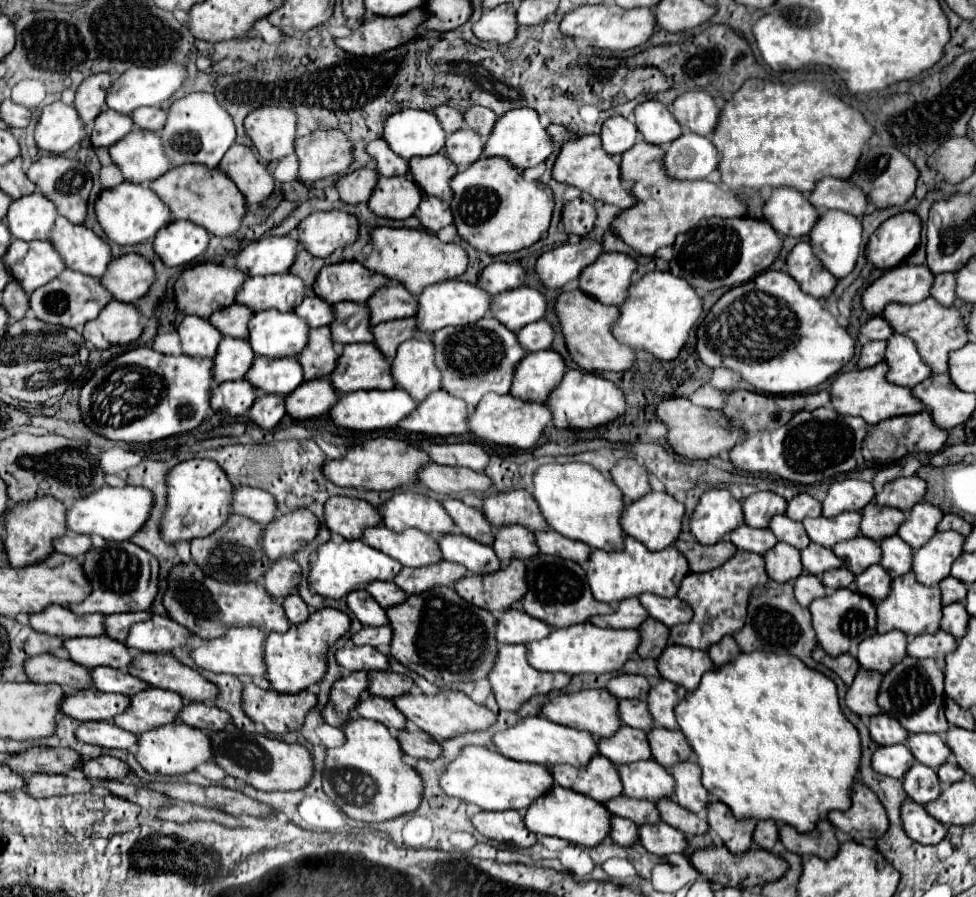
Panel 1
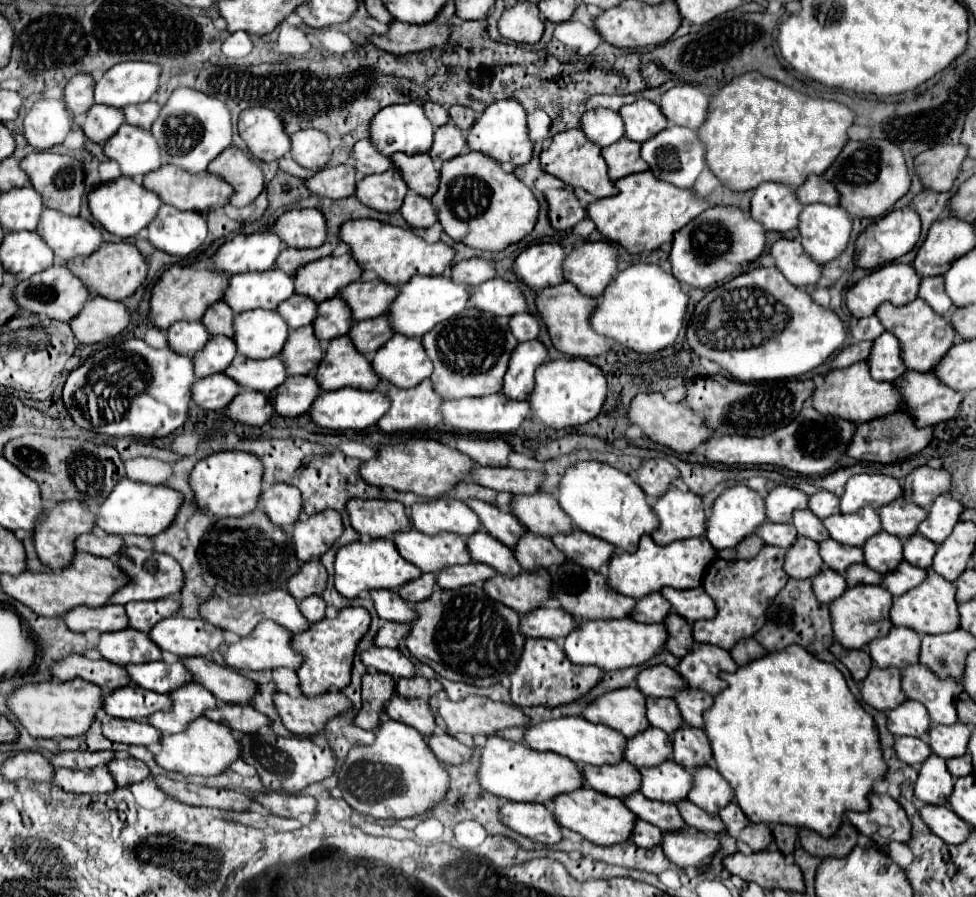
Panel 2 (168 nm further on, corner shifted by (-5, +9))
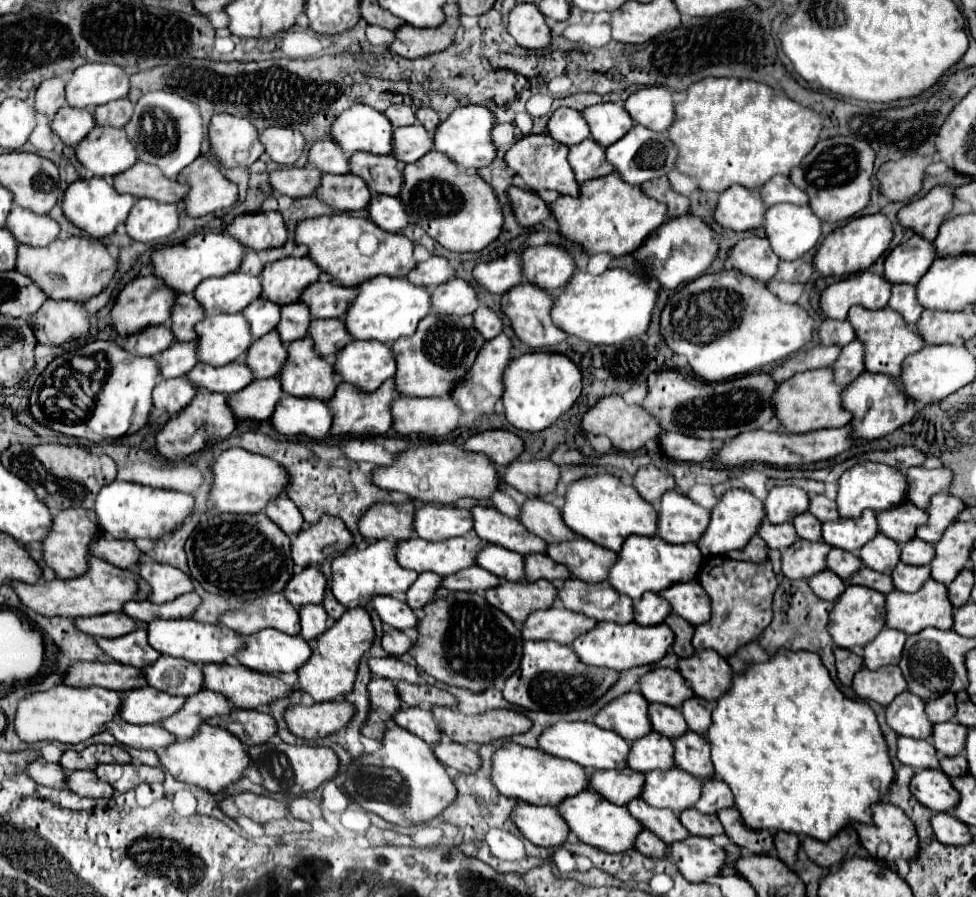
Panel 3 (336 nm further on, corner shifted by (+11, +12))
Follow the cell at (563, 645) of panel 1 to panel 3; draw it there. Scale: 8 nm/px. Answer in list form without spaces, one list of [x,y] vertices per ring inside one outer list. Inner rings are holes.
[[[598,622],[592,630],[580,634],[570,648],[576,652],[576,656],[580,656],[584,664],[604,666],[604,668],[622,672],[632,666],[646,666],[646,664],[658,662],[660,658],[664,658],[670,646],[672,646],[672,630],[666,624],[640,626],[636,622],[628,622],[628,624]]]

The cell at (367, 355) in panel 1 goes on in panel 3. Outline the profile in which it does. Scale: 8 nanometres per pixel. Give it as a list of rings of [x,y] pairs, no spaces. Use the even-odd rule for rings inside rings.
[[[310,336],[288,344],[288,360],[280,372],[280,380],[286,394],[302,398],[314,396],[328,400],[338,388],[336,370],[318,356]]]

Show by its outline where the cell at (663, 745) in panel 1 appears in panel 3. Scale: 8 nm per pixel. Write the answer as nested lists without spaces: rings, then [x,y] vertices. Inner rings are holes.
[[[688,730],[686,734],[678,736],[672,744],[674,744],[674,764],[680,770],[684,770],[696,778],[714,776],[710,748],[708,748],[706,738]]]

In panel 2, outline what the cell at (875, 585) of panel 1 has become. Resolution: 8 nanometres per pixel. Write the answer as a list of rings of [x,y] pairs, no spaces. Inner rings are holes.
[[[902,561],[892,573],[884,575],[884,587],[892,595],[904,595],[912,587],[918,587],[926,577],[928,577],[926,569],[920,569],[910,565],[908,561]]]

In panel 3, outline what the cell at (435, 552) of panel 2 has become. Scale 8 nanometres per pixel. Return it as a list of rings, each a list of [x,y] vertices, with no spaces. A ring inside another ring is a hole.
[[[418,536],[396,542],[396,558],[402,568],[414,572],[436,572],[448,576],[460,568],[476,564],[476,552],[482,540],[478,536],[458,536],[438,542],[428,542]]]

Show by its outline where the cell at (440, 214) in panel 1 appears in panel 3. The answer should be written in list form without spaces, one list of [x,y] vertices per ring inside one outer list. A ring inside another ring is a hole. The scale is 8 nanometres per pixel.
[[[374,194],[368,204],[368,214],[374,224],[388,232],[400,232],[408,226],[408,214],[404,212],[404,204],[396,196]]]

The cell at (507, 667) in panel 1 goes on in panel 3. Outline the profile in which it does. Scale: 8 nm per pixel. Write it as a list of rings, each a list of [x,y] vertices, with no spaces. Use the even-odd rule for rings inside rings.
[[[526,640],[520,668],[506,680],[502,694],[504,694],[504,700],[516,706],[522,706],[526,710],[568,712],[568,710],[590,706],[616,680],[618,680],[618,674],[614,670],[582,664],[580,658],[568,646],[562,646],[552,640],[546,640],[546,642]]]

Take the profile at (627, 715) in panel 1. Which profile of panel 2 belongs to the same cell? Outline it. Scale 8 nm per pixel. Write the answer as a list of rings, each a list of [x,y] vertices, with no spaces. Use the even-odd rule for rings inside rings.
[[[648,699],[648,721],[652,723],[652,727],[660,727],[662,731],[674,733],[684,725],[684,719],[678,711],[678,705],[674,699]]]

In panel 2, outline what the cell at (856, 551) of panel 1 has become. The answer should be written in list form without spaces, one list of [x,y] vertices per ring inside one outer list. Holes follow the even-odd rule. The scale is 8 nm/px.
[[[886,531],[882,535],[876,535],[876,539],[870,539],[868,545],[862,547],[866,565],[874,571],[886,575],[892,569],[896,569],[902,563],[902,541]]]

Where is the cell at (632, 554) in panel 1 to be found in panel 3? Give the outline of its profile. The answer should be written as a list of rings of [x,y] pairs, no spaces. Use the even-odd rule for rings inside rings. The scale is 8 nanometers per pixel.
[[[628,536],[626,542],[622,544],[622,550],[618,552],[618,560],[610,568],[608,580],[612,588],[620,594],[630,596],[634,602],[642,598],[644,592],[660,592],[672,584],[678,582],[690,582],[696,578],[700,570],[700,560],[702,554],[696,544],[668,544],[660,540],[658,536]]]

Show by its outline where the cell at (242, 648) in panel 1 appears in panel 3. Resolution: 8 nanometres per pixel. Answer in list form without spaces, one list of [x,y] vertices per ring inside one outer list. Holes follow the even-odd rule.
[[[266,628],[244,636],[244,646],[236,660],[264,674],[270,672],[296,672],[300,664],[310,658],[310,646],[300,636],[288,636],[280,630]]]

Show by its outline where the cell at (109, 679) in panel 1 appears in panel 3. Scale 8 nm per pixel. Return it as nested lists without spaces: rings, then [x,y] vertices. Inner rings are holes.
[[[160,656],[154,664],[140,668],[148,686],[174,696],[192,696],[202,688],[202,668],[194,662]]]

